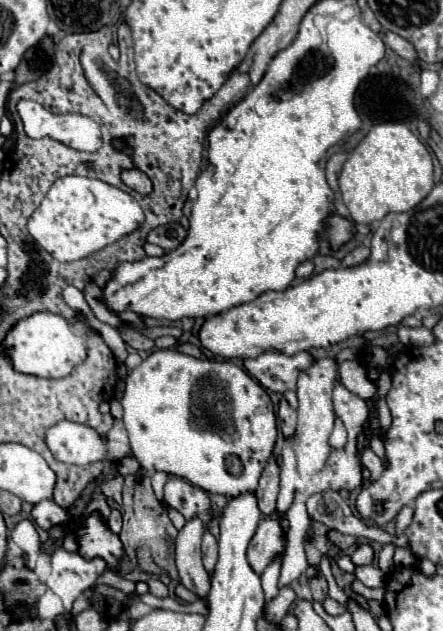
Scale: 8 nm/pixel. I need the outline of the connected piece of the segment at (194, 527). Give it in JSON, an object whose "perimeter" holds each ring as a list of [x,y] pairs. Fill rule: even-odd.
{"perimeter":[[[200,517],[186,521],[186,525],[178,531],[176,537],[176,565],[180,573],[180,581],[186,589],[194,591],[198,597],[206,597],[210,589],[210,577],[204,571],[200,557],[200,543],[206,525]]]}

